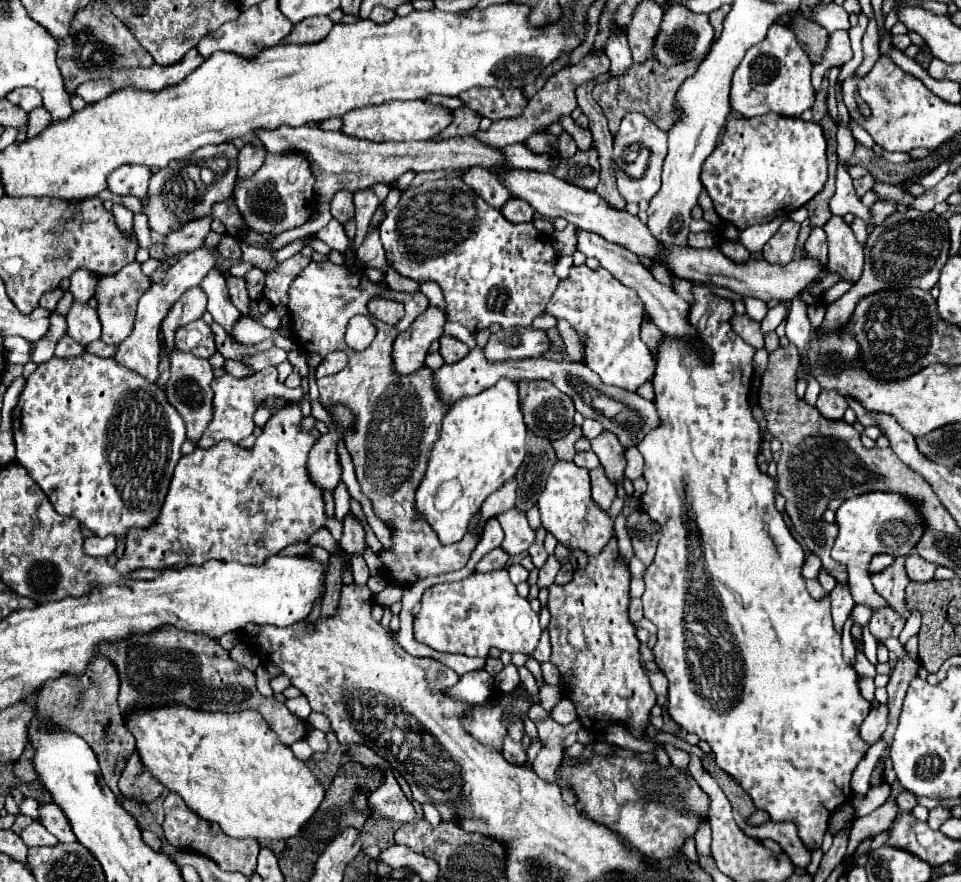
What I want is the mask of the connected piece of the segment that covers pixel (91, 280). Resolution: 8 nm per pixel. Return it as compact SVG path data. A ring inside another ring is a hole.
M79 268L77 274L71 274L71 292L73 298L81 304L89 302L89 298L95 294L95 282L97 282L97 274L91 274L91 270L83 270Z

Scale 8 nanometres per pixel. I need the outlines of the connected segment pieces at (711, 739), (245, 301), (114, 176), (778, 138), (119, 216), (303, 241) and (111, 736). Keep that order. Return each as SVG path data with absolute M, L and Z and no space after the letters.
M693 286L695 304L689 312L689 322L697 328L697 336L709 344L713 350L711 364L705 364L701 356L695 352L693 346L689 346L685 340L675 342L675 338L665 338L665 342L657 350L657 372L653 376L655 386L655 406L661 416L661 426L651 430L641 442L639 452L645 458L645 470L643 478L647 480L647 492L641 496L641 508L649 514L651 520L659 522L663 528L663 534L657 544L657 554L653 564L645 570L645 594L643 594L643 614L657 626L657 644L653 646L655 664L669 680L667 700L669 700L669 716L689 734L697 734L701 740L705 740L713 754L715 764L725 770L727 774L739 778L741 788L751 796L755 808L765 810L771 818L771 822L783 822L789 820L797 826L799 838L805 844L807 850L821 848L823 834L827 830L829 816L835 808L845 804L851 798L851 774L855 766L863 760L869 746L859 736L859 726L863 718L869 714L871 704L859 694L859 676L853 666L845 664L843 650L841 650L841 636L833 628L831 618L831 606L829 596L825 600L815 600L809 596L805 588L805 580L801 576L801 568L805 562L803 548L797 544L797 540L791 536L789 528L785 526L783 516L775 508L775 480L767 474L759 472L757 466L757 450L761 442L759 426L753 420L751 406L749 406L749 388L751 388L751 376L753 376L753 354L755 348L745 344L743 338L739 338L729 320L735 314L731 300L719 298L711 294L703 286Z
M227 276L227 288L229 288L229 296L231 296L231 302L237 306L237 310L241 312L241 316L251 316L251 300L249 300L249 294L247 294L247 288L245 288L245 282L239 280L239 278L233 278L233 276Z
M119 166L107 176L107 188L113 194L121 196L135 196L139 198L141 206L145 206L147 198L147 186L151 178L151 168L147 166Z
M765 114L755 118L731 118L725 126L719 146L703 162L701 182L713 200L713 208L723 222L733 224L739 232L753 224L767 224L779 214L793 212L805 206L827 180L827 142L823 130L815 122L805 122L801 118L787 118L781 114Z
M115 204L113 206L113 216L115 216L115 224L119 226L119 230L123 232L125 238L131 238L131 224L133 224L133 212L127 210L125 206L119 206Z
M316 235L306 236L289 243L282 249L273 252L273 257L277 260L277 262L282 262L300 252L311 238L316 238Z
M97 656L83 676L63 676L53 682L47 682L35 700L37 720L47 726L59 726L67 732L81 736L91 750L95 752L101 774L107 780L107 786L117 794L117 780L127 764L127 758L135 750L135 738L123 724L123 716L119 714L117 706L117 692L119 692L119 678L115 666L105 658Z

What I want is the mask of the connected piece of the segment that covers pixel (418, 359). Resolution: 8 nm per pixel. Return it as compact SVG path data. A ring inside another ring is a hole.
M429 308L405 330L397 334L395 346L391 352L393 372L399 376L413 374L423 366L427 350L433 340L439 340L443 334L445 314L439 308Z

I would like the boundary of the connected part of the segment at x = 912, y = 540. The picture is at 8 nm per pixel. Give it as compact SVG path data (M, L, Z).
M869 492L869 494L849 498L839 506L837 510L839 534L831 550L831 558L847 566L849 588L855 604L865 602L871 608L887 606L887 602L883 602L883 598L875 592L875 588L871 588L869 562L877 554L907 556L913 552L913 548L917 546L925 530L923 518L919 518L919 512L915 512L913 508L915 508L915 502L895 492Z

